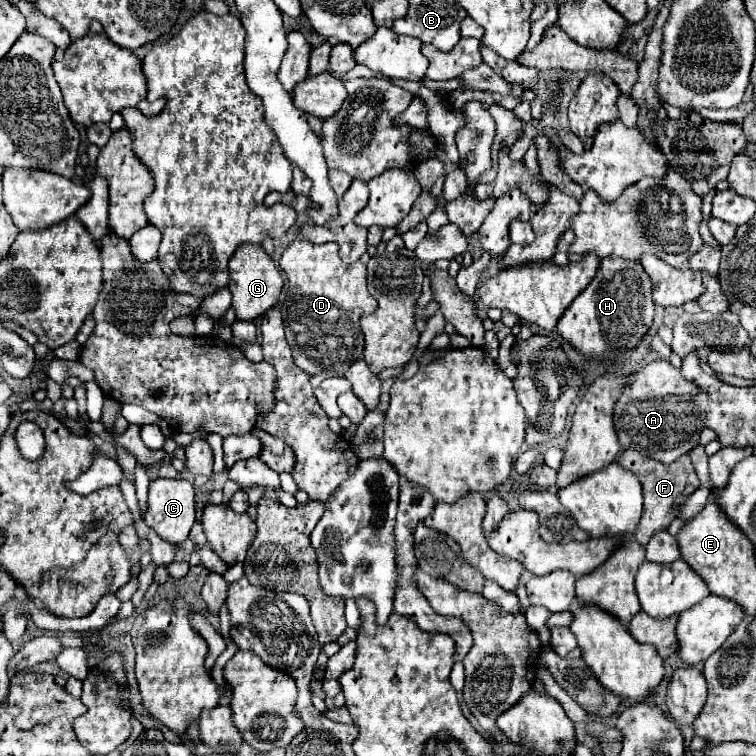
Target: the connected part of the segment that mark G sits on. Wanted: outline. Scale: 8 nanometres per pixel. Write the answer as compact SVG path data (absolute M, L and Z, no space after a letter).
M248 243L242 245L242 249L236 249L236 253L232 255L228 267L230 267L228 289L232 293L232 309L238 321L256 321L278 303L284 279L274 259L266 255L262 245L248 245Z

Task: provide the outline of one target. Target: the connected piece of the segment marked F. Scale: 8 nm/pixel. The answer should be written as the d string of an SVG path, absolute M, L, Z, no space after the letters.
M628 449L622 455L618 455L616 463L622 465L626 471L636 473L636 477L640 479L642 489L644 489L644 513L642 513L642 519L640 519L638 529L634 533L634 537L636 537L636 541L640 545L646 545L656 531L668 529L668 525L678 517L680 505L684 503L684 499L688 495L692 495L700 487L700 481L698 481L696 473L694 473L690 457L680 457L678 461L674 461L670 465L664 465L660 461L644 457L642 453L638 453L634 449Z

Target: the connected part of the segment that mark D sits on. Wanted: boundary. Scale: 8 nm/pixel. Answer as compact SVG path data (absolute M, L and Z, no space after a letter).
M292 241L288 249L284 251L280 259L280 267L286 273L288 279L288 297L282 305L282 319L284 319L284 329L286 329L286 339L292 349L294 363L310 373L318 375L328 369L334 369L336 375L344 375L344 371L354 363L362 359L362 349L364 349L364 337L360 329L360 317L374 313L378 307L376 299L370 297L366 289L366 265L362 261L356 261L354 265L344 265L342 259L338 257L338 245L336 243L322 243L314 245L310 241Z

